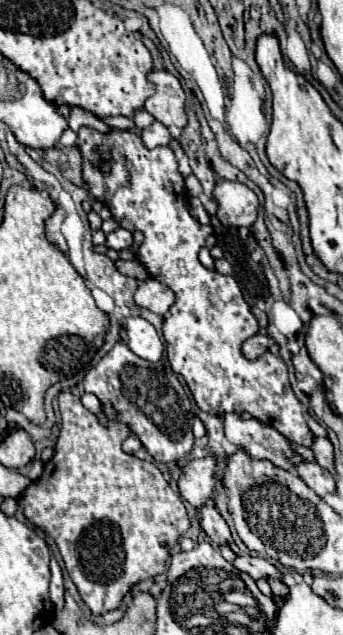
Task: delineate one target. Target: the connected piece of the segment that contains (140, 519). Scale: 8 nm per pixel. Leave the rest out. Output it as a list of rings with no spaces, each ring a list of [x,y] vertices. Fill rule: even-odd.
[[[69,392],[59,394],[59,412],[61,432],[55,444],[55,456],[45,464],[43,474],[19,496],[19,506],[33,526],[41,528],[57,542],[65,568],[83,602],[95,616],[101,616],[115,610],[135,584],[165,572],[171,544],[175,544],[179,536],[189,530],[189,518],[183,500],[175,490],[171,490],[159,468],[153,462],[139,460],[121,448],[123,440],[131,434],[127,424],[109,414],[107,426],[103,426],[97,416]]]

